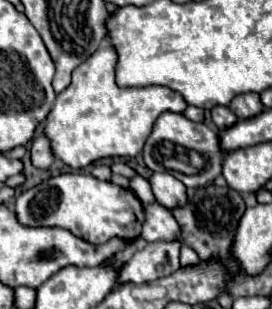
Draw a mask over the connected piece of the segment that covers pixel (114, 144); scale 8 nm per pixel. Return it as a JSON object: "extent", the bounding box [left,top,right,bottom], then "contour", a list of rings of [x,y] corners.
{"extent":[45,43,187,169],"contour":[[[105,43],[87,63],[73,71],[71,85],[57,95],[47,117],[45,135],[51,139],[53,153],[73,169],[87,167],[103,157],[137,157],[159,115],[187,109],[187,101],[169,87],[119,87],[115,83],[115,65],[117,49]]]}

